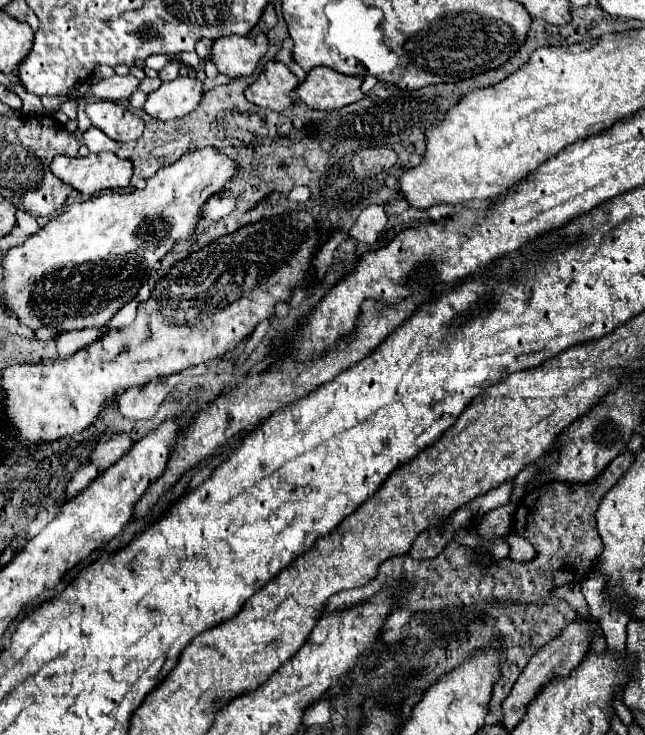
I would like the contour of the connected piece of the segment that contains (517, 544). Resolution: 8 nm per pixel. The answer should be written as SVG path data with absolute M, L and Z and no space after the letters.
M507 535L505 539L507 539L509 547L511 547L511 559L515 559L515 561L529 561L529 559L533 559L535 551L533 551L533 545L529 545L527 539L515 537L515 535Z

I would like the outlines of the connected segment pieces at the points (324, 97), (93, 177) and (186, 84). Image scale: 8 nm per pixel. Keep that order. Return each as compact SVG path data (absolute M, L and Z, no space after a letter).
M327 67L311 69L297 87L297 97L311 109L333 111L363 99L361 77L347 77Z
M89 153L87 157L55 157L49 165L53 175L91 197L103 189L125 189L133 175L133 165L115 153Z
M191 77L165 81L157 91L147 95L143 111L159 121L171 121L191 113L203 97L203 83Z

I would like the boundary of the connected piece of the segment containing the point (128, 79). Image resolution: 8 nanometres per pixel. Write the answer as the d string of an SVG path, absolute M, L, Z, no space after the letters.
M113 75L93 85L93 93L101 99L111 99L111 101L129 99L131 93L137 91L137 85L139 85L139 79L135 79L133 75L125 75L125 77Z

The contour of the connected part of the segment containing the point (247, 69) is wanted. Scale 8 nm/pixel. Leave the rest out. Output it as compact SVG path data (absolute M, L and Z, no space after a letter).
M229 35L219 37L213 41L211 59L219 73L227 77L249 77L255 69L259 59L265 55L269 47L267 35Z

